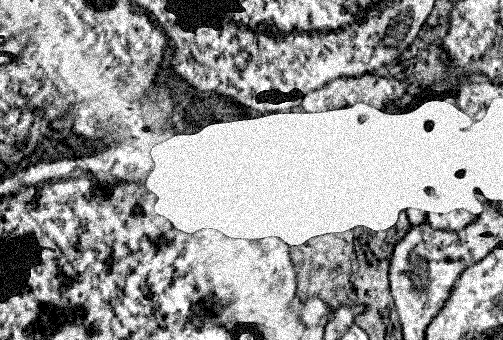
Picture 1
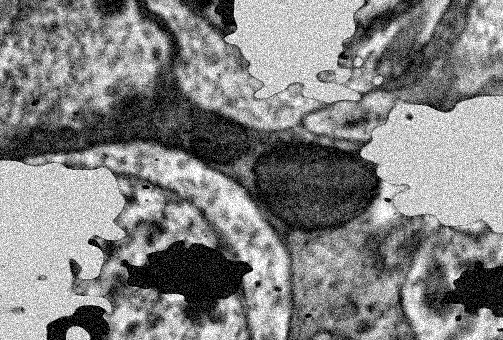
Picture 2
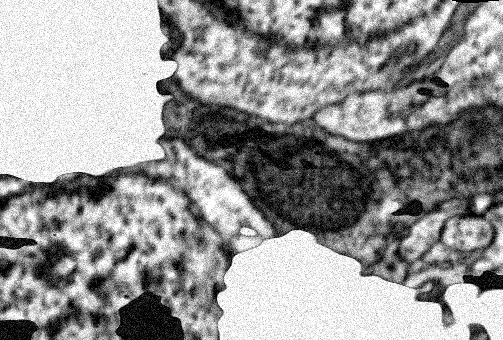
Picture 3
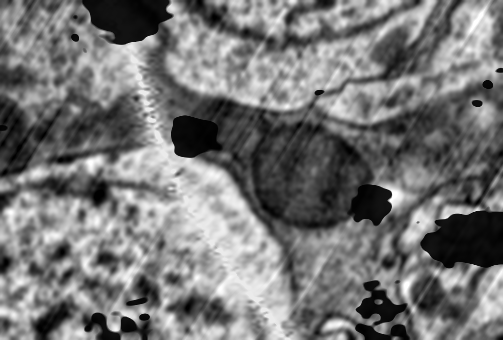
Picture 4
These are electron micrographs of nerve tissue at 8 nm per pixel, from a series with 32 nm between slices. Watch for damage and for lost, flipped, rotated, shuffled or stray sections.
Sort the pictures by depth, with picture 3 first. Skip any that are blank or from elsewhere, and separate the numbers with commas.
3, 4, 2, 1

